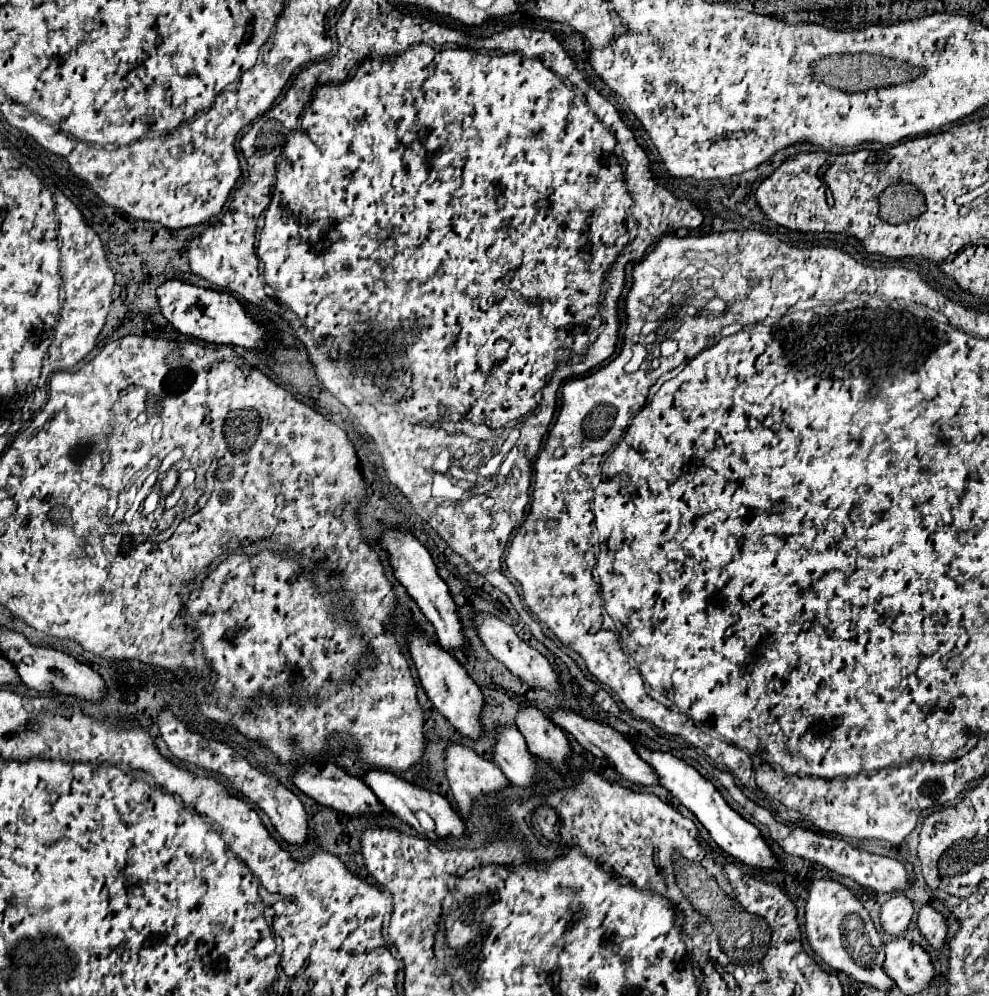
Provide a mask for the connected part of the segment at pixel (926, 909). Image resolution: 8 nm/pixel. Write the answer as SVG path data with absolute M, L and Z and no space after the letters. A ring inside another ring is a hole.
M924 905L920 909L920 913L918 913L918 929L936 951L940 951L944 947L946 933L948 933L946 919L944 919L942 913L932 909L930 905Z

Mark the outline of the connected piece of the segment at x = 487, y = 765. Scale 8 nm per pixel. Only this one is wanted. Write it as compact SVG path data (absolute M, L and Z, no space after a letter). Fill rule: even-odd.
M464 745L446 749L446 777L464 817L470 815L474 799L498 793L510 785L496 763L482 759Z

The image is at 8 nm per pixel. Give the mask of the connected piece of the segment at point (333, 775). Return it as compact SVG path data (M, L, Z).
M304 765L294 775L294 783L302 793L312 797L320 805L334 807L336 811L342 811L348 815L366 815L366 813L380 815L380 813L384 813L384 805L378 801L378 797L372 791L368 791L368 785L362 779L350 777L348 773L344 773L342 769L338 769L334 765L320 765L320 767Z

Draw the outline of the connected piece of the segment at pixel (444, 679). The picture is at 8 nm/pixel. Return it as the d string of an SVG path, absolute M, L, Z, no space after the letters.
M414 633L408 639L410 645L410 653L412 653L412 661L418 669L418 677L420 683L426 691L426 695L430 697L430 701L434 703L434 707L450 721L452 727L456 727L456 731L472 741L482 739L484 731L482 731L482 711L484 711L484 695L478 689L478 685L468 677L468 673L464 671L464 667L442 647L438 647L438 643L428 641L422 633Z

